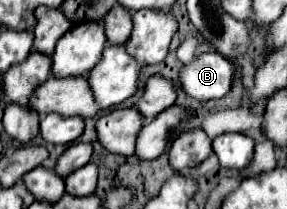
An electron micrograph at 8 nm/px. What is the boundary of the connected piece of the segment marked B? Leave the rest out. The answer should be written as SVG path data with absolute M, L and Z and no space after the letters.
M206 52L178 70L182 90L194 100L214 100L228 94L234 78L234 64L218 52Z

